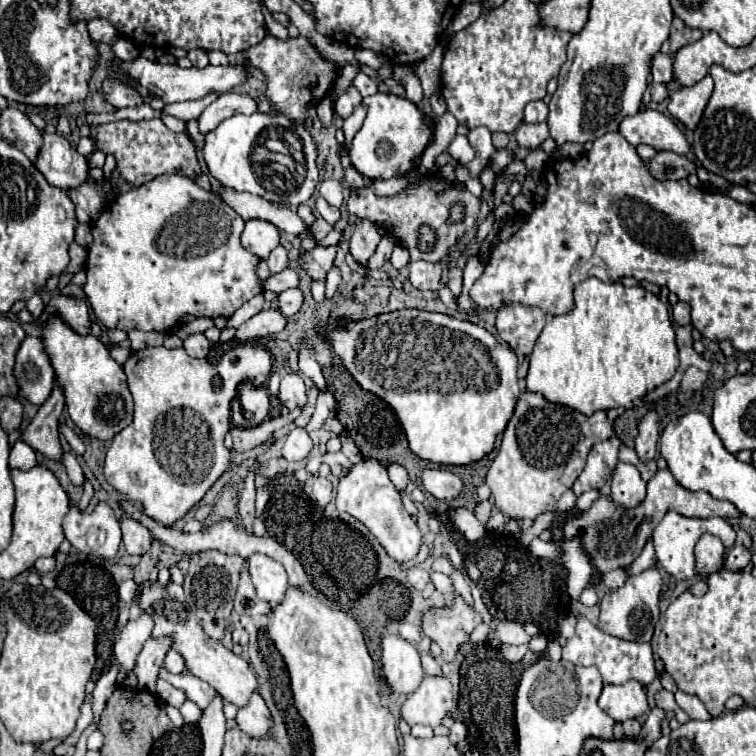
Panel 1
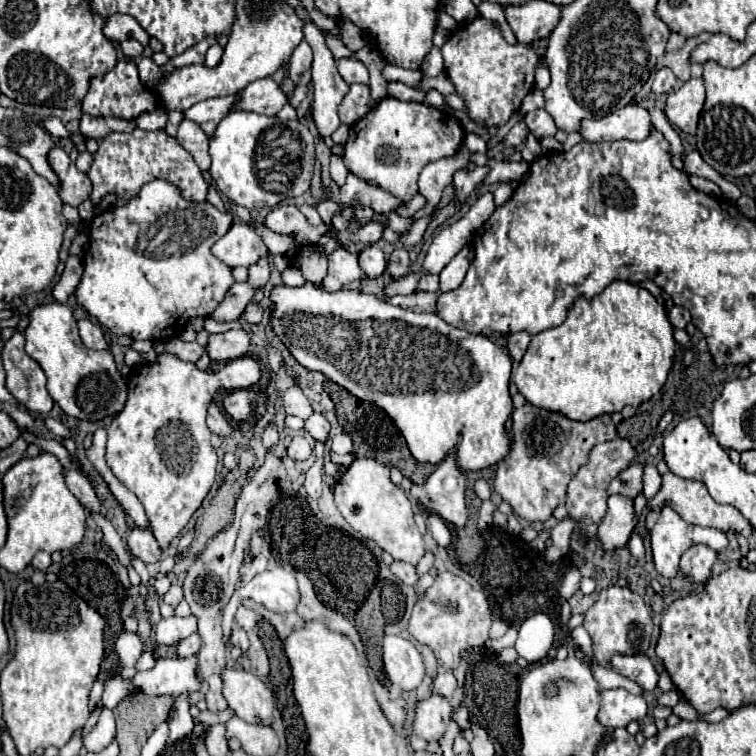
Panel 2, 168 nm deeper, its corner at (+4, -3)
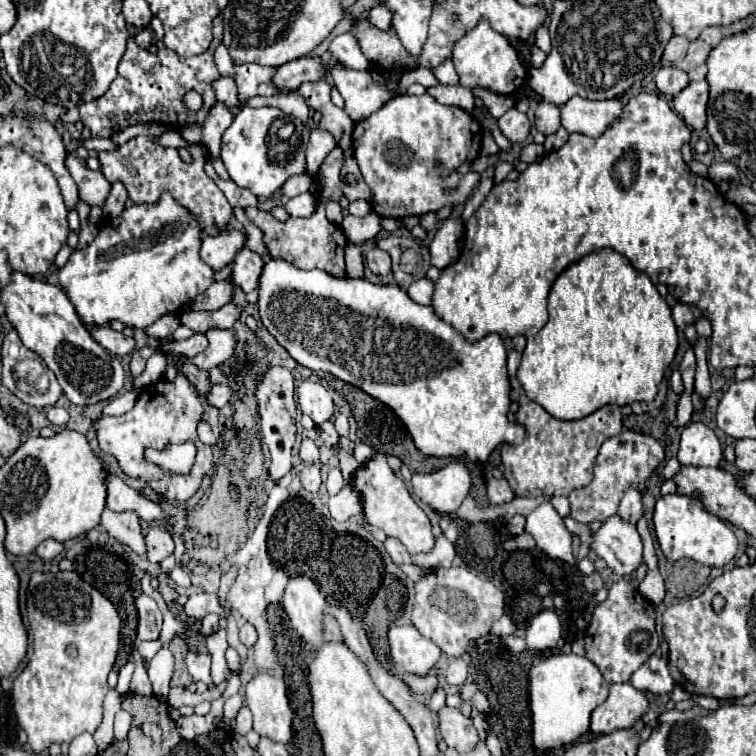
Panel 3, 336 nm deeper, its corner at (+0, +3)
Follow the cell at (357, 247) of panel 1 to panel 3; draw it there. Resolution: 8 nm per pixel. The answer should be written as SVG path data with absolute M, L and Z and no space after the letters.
M372 248L366 256L366 266L376 274L376 276L386 276L390 272L390 254L386 254L380 248Z

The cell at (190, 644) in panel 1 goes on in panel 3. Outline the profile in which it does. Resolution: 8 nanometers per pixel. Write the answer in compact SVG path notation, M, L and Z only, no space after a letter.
M268 672L256 674L244 686L244 702L252 710L254 730L286 744L292 738L292 710L286 696L286 684Z

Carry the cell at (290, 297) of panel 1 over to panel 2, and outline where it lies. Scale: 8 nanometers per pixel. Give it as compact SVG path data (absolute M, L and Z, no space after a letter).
M250 302L250 304L246 306L242 318L244 318L246 322L250 322L250 324L258 324L260 318L262 318L262 308L260 308L256 302Z

